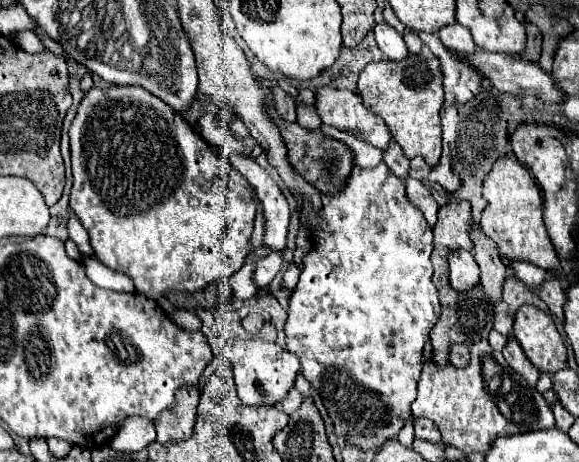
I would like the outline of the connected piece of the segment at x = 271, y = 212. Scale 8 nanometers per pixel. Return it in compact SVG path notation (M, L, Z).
M232 153L230 163L250 181L264 207L264 215L266 215L264 243L274 251L284 249L288 239L288 223L290 223L290 209L286 197L272 181L272 177L260 165L256 165L254 159L242 159L238 153Z

